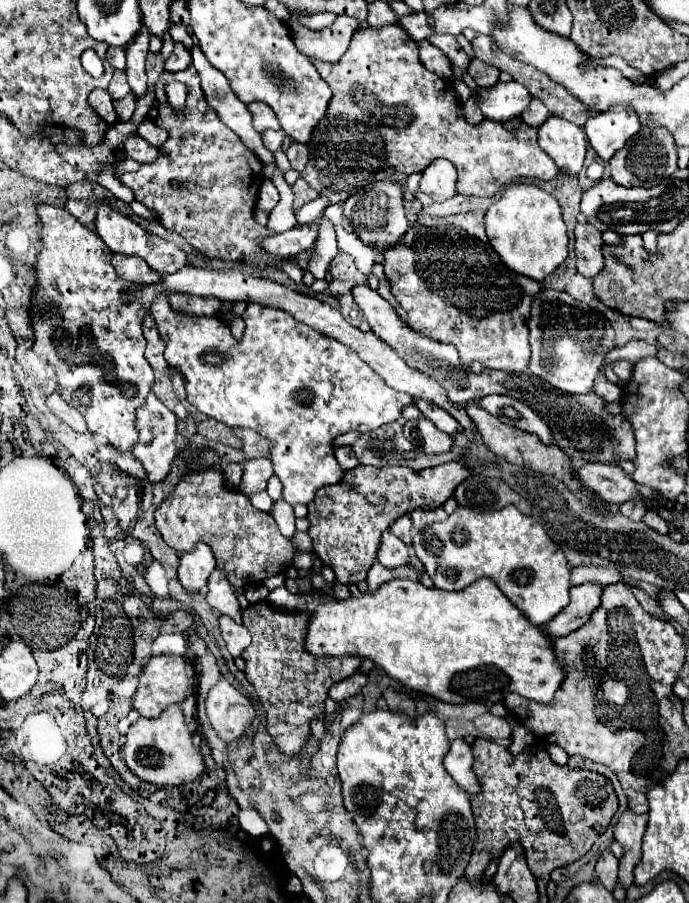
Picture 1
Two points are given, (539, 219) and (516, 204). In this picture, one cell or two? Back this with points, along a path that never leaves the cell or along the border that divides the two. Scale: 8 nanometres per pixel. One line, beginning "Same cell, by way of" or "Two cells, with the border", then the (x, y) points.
Same cell, by way of (527, 216)

